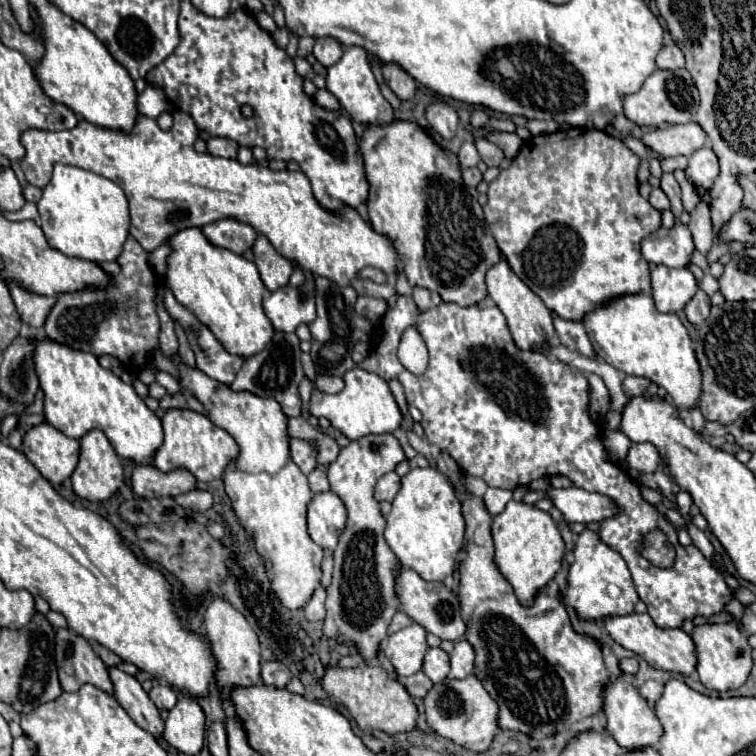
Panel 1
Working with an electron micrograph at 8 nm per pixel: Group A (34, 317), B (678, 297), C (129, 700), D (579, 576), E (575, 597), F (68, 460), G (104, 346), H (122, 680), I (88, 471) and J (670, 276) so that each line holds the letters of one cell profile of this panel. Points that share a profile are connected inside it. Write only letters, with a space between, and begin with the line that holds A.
A
B J
C H
D E
F
G
I

